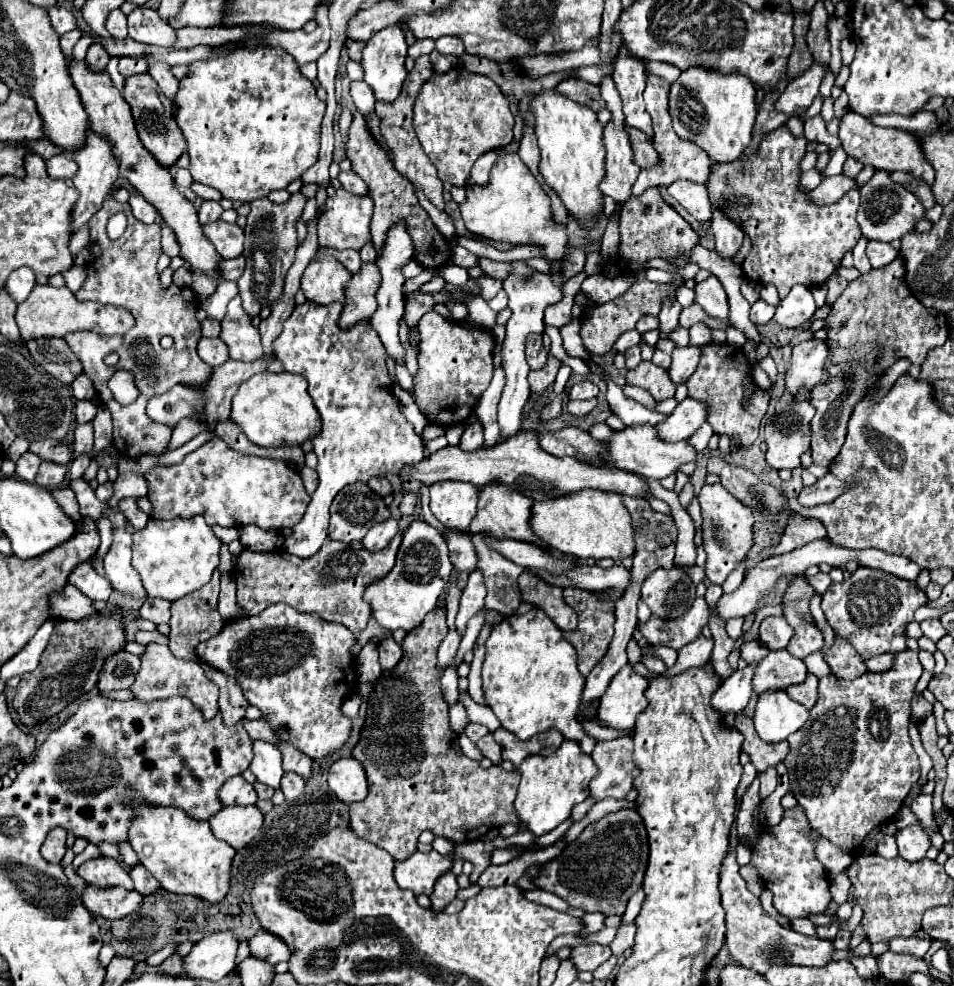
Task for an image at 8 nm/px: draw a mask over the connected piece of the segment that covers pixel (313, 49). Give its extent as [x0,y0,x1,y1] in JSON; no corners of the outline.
[264,3,330,65]

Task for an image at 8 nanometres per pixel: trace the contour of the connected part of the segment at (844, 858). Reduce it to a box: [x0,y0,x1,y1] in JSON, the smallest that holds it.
[816,833,852,877]

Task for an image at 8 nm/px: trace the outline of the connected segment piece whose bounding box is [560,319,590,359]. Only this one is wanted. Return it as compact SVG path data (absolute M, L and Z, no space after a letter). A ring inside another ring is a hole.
M572 319L568 321L566 325L560 327L560 335L562 335L562 341L564 341L564 349L570 357L580 357L580 359L588 359L590 355L584 351L582 343L580 343L580 321L578 319Z

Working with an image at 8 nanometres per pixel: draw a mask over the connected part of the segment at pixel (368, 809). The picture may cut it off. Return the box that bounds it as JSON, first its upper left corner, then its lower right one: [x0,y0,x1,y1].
[350,605,520,861]

